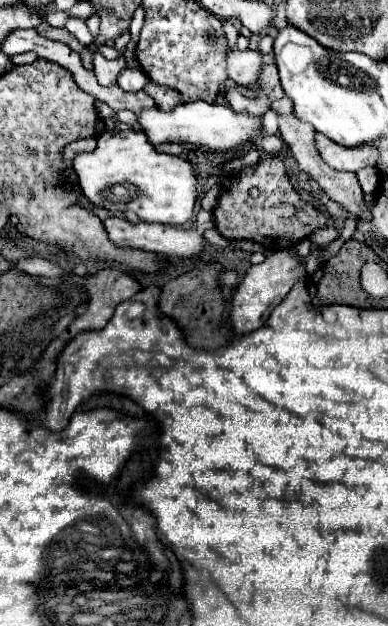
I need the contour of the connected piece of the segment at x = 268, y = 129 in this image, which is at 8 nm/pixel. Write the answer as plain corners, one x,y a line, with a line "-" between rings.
269,110
263,115
263,135
273,135
278,131
279,114

